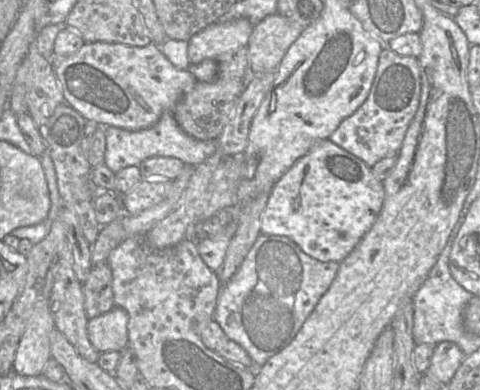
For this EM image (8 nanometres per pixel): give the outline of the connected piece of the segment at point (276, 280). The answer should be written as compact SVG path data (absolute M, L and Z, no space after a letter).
M260 234L236 273L226 284L221 285L213 319L228 339L247 352L257 372L270 357L291 343L329 289L339 267L338 262L321 262L310 257L285 236Z

